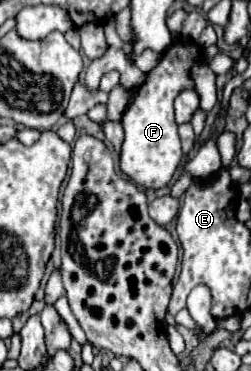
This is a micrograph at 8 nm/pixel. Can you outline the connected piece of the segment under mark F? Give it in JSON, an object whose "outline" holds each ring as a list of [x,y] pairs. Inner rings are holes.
{"outline":[[[190,39],[170,45],[168,51],[162,53],[158,67],[154,67],[146,75],[144,85],[140,85],[138,89],[132,89],[132,103],[128,105],[122,117],[124,143],[120,151],[120,169],[134,183],[146,189],[166,187],[180,165],[182,149],[180,149],[180,137],[176,133],[176,121],[174,121],[174,99],[180,91],[194,89],[190,67],[196,63],[196,57],[200,53],[202,51]]]}

